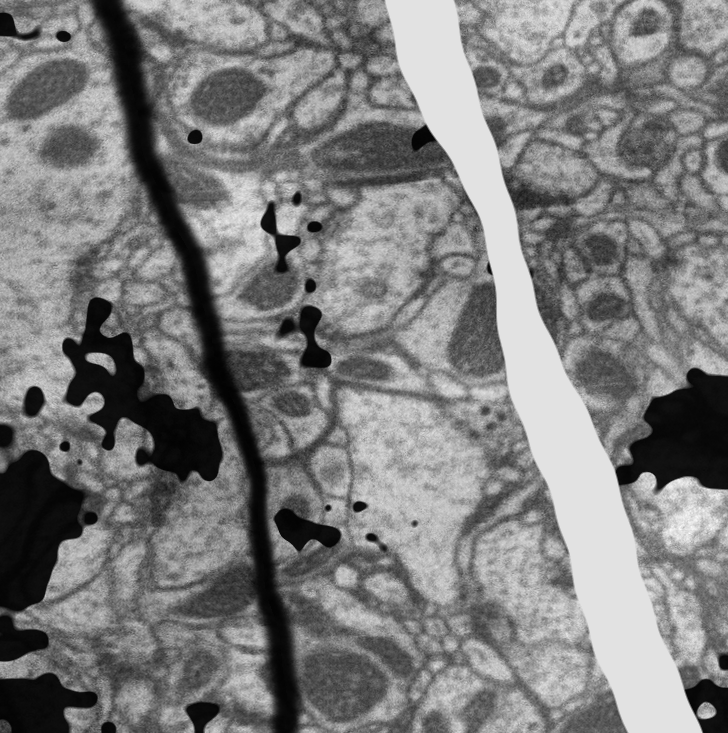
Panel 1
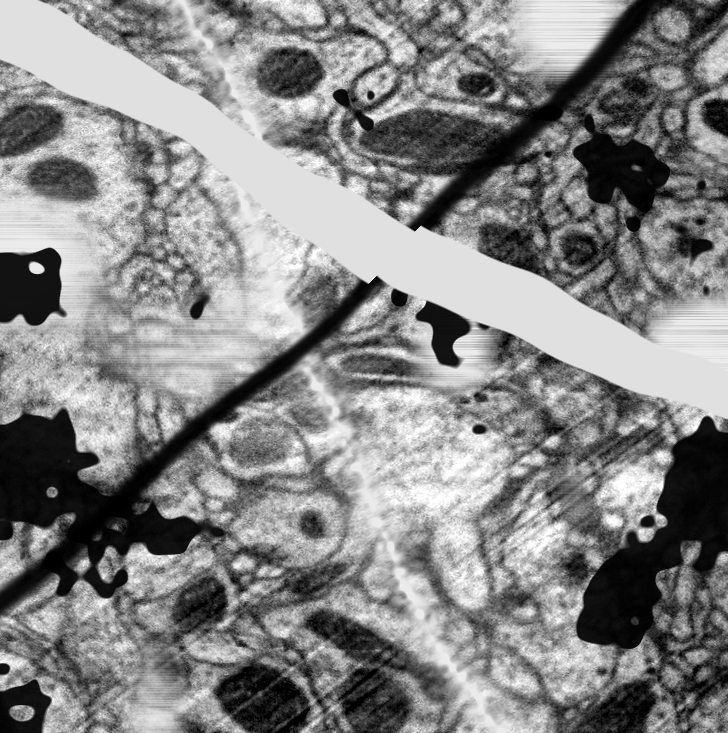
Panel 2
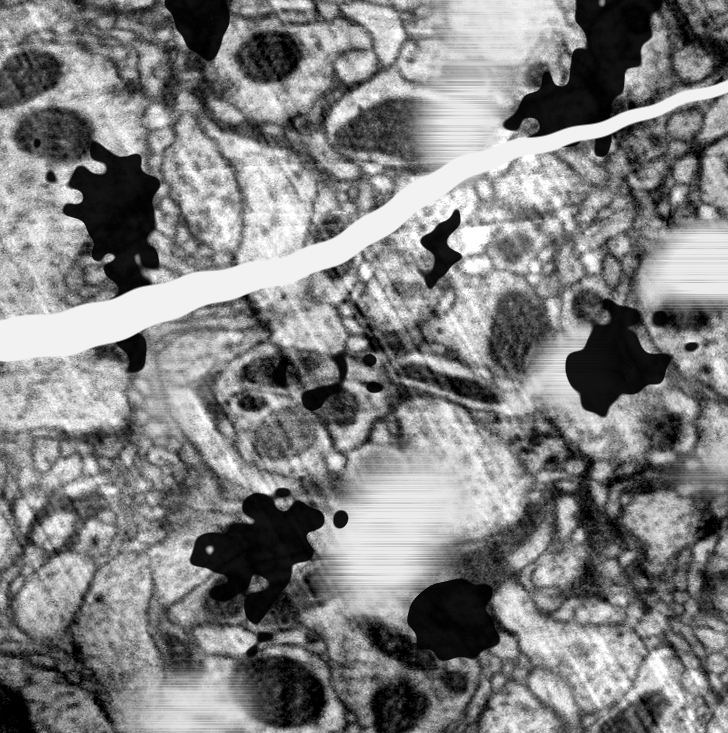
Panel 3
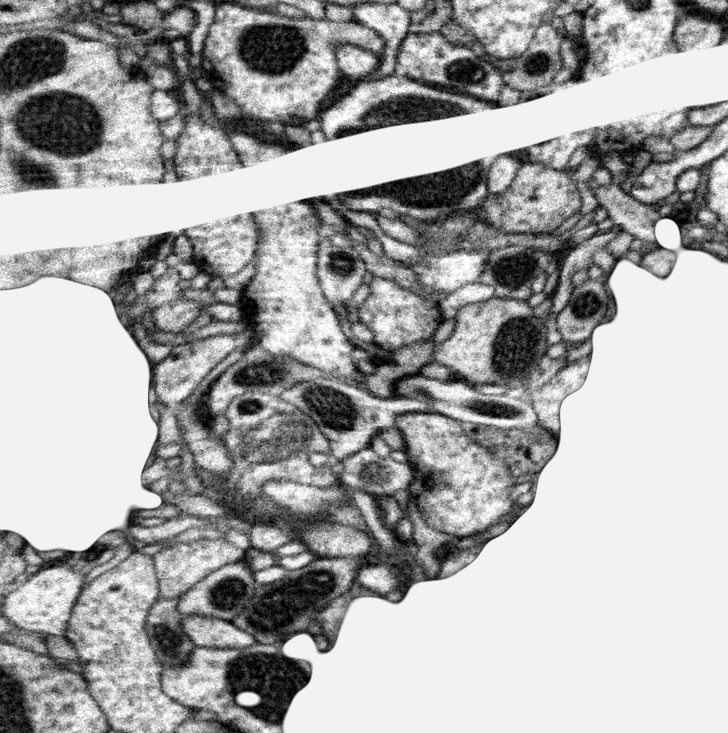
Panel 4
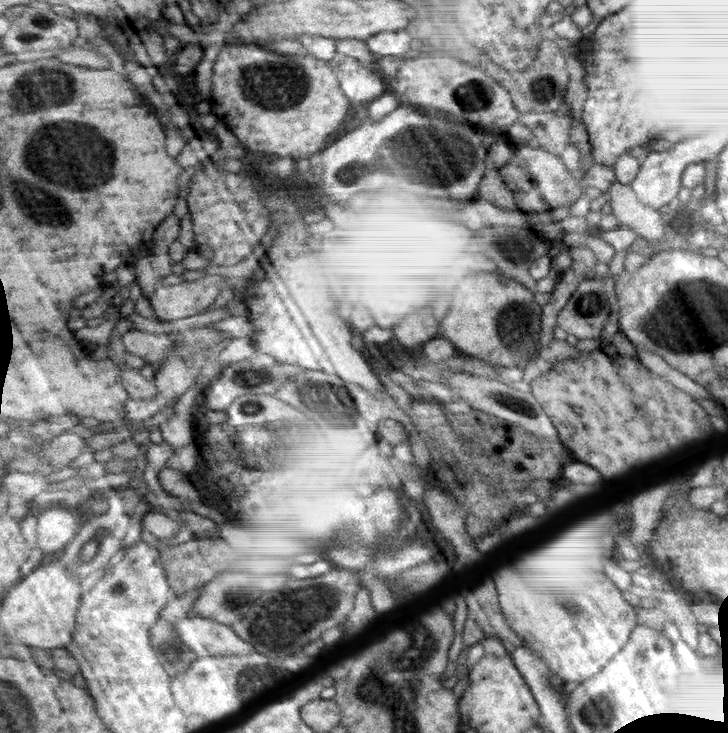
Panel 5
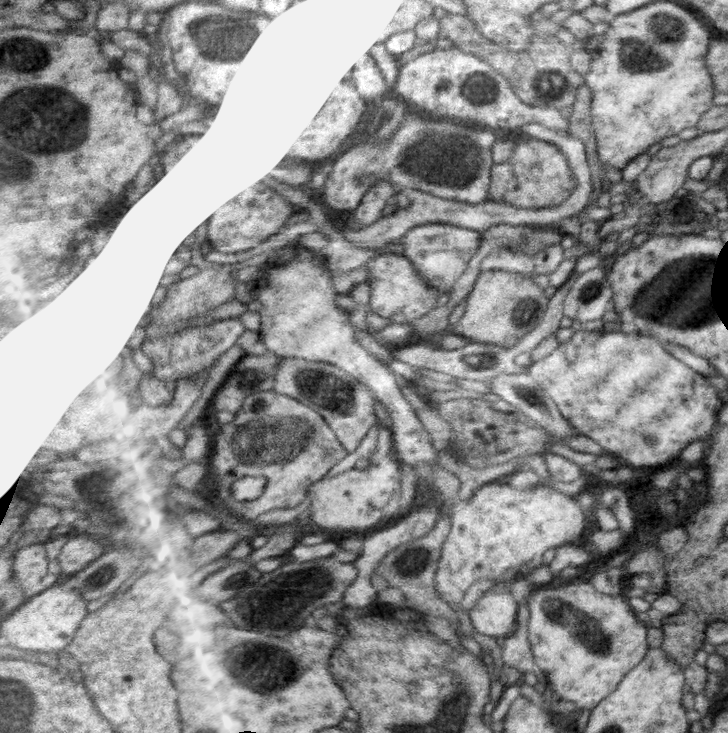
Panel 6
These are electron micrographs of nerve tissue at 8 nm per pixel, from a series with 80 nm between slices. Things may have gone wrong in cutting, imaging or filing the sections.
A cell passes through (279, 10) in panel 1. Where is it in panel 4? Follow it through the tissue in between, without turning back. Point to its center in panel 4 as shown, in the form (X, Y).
(391, 22)

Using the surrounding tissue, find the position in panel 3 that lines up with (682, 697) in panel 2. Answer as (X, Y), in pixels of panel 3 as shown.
(704, 700)

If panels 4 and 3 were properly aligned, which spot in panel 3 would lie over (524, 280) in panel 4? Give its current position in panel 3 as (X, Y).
(522, 258)

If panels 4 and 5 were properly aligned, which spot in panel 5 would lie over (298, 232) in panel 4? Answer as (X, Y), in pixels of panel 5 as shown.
(298, 220)

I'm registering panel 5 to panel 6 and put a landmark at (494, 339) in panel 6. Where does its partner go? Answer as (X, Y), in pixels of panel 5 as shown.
(483, 345)

